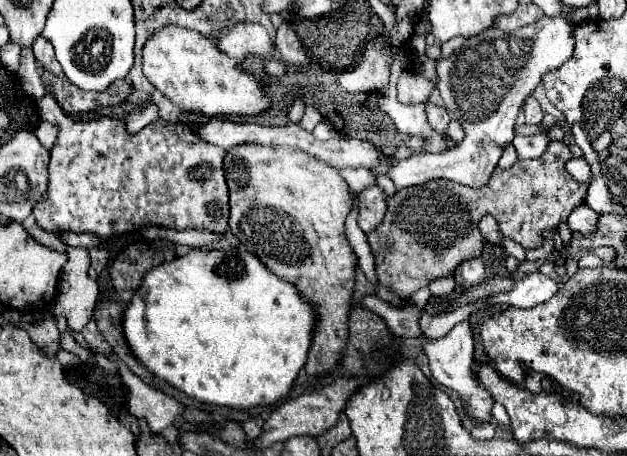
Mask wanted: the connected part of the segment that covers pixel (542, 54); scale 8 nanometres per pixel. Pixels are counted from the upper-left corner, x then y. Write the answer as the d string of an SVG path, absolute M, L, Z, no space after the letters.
M545 16L531 26L515 30L513 34L489 28L467 40L449 58L437 60L437 90L441 92L445 108L459 122L467 124L463 142L445 154L433 156L423 152L397 162L395 166L391 166L389 158L383 158L377 174L389 174L397 188L417 186L437 178L447 178L471 188L487 184L503 146L515 136L513 126L525 96L535 90L543 72L559 68L559 64L571 58L571 28L573 24L563 16Z

